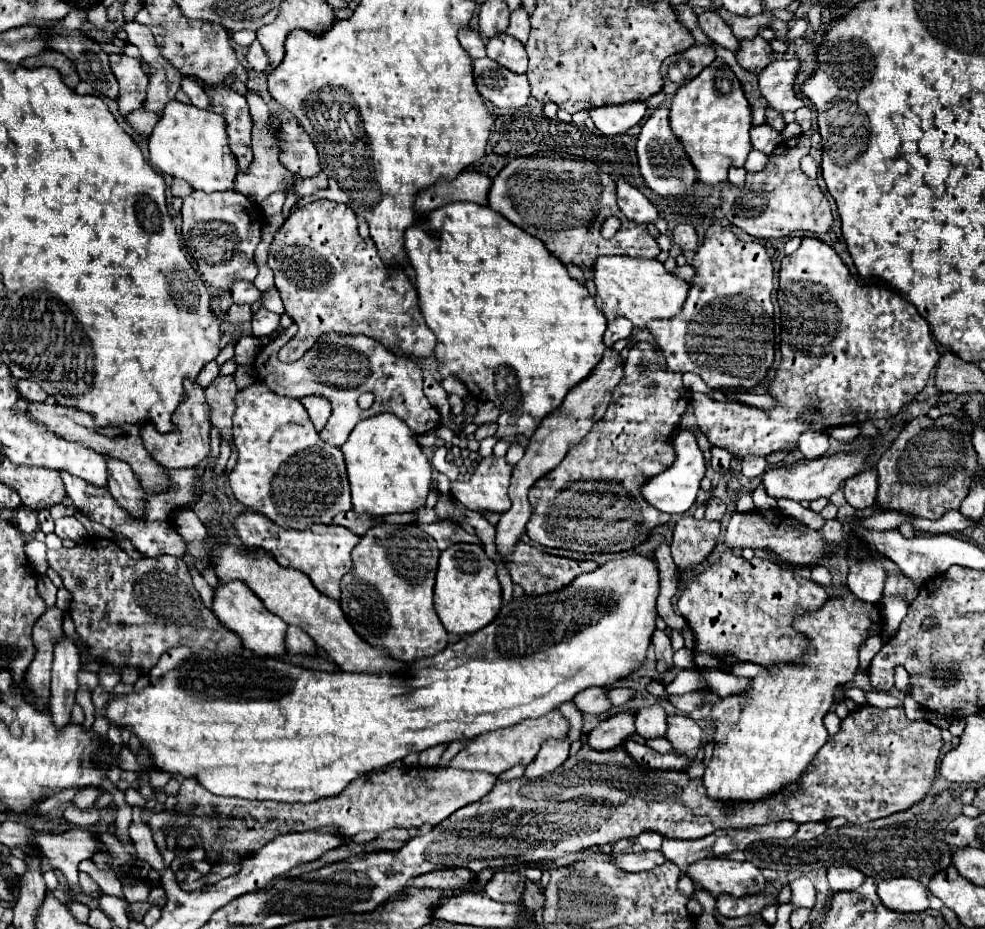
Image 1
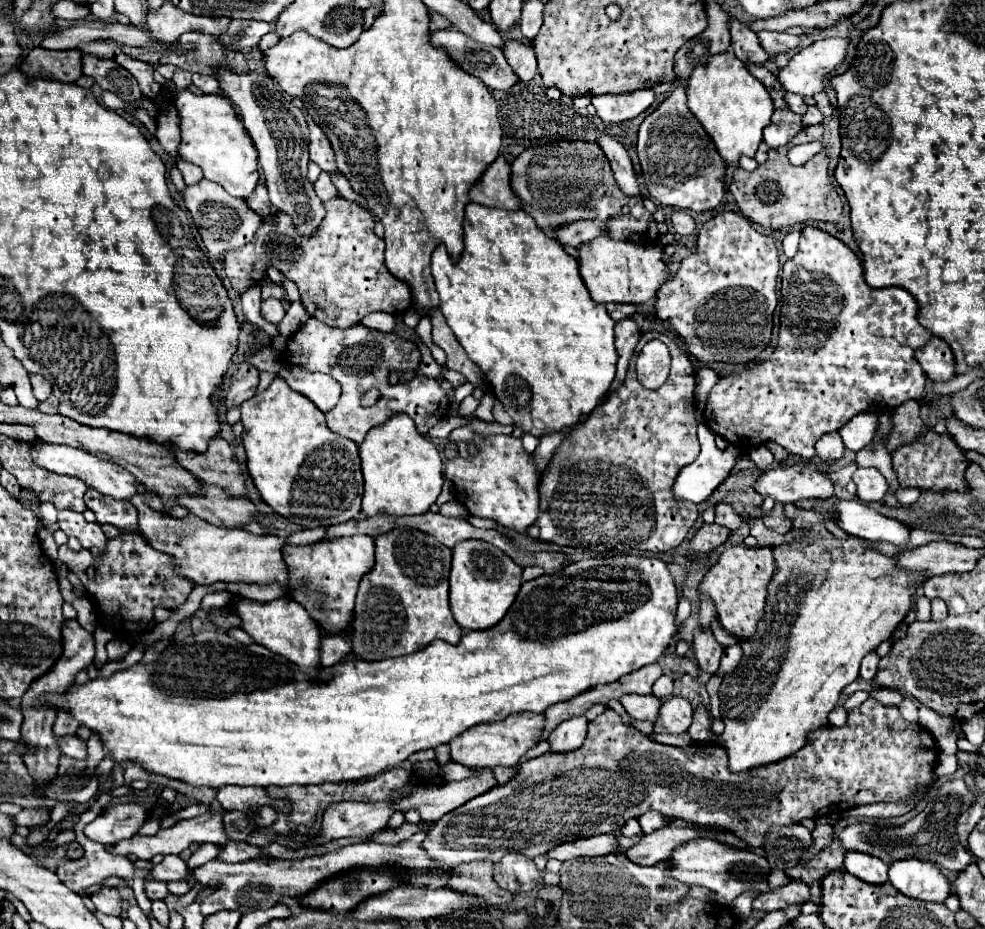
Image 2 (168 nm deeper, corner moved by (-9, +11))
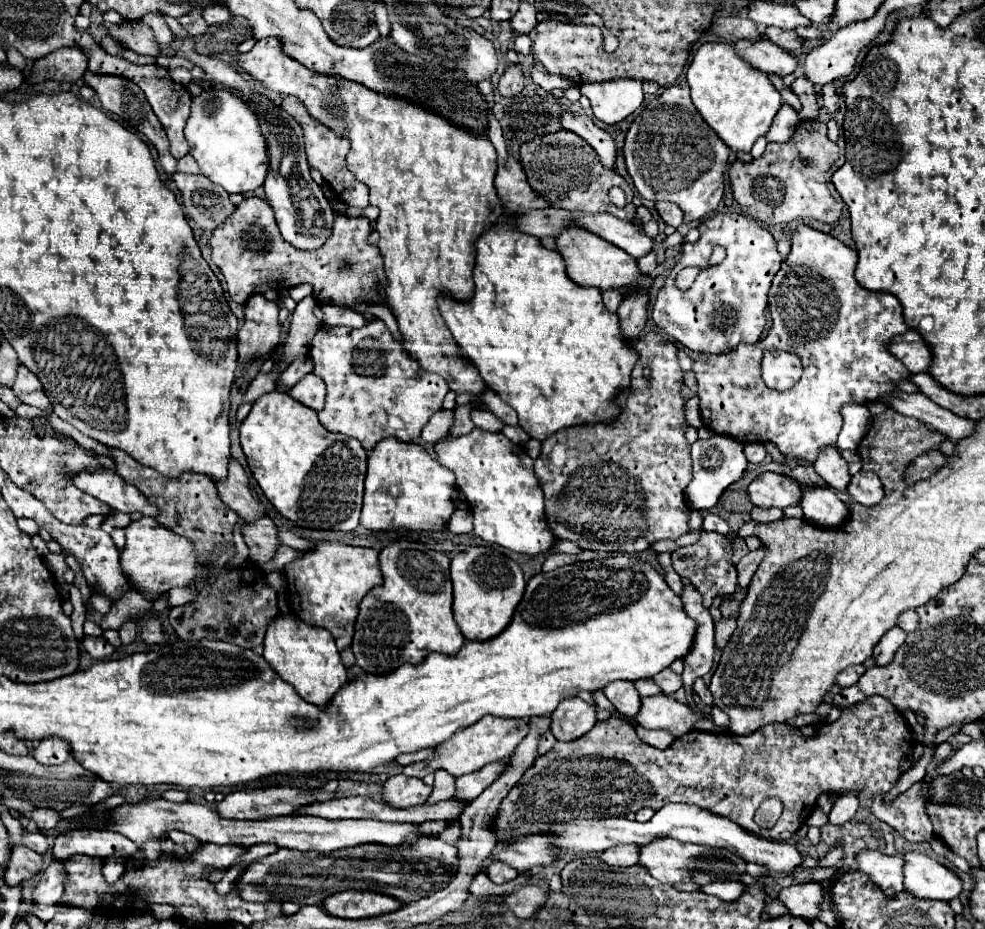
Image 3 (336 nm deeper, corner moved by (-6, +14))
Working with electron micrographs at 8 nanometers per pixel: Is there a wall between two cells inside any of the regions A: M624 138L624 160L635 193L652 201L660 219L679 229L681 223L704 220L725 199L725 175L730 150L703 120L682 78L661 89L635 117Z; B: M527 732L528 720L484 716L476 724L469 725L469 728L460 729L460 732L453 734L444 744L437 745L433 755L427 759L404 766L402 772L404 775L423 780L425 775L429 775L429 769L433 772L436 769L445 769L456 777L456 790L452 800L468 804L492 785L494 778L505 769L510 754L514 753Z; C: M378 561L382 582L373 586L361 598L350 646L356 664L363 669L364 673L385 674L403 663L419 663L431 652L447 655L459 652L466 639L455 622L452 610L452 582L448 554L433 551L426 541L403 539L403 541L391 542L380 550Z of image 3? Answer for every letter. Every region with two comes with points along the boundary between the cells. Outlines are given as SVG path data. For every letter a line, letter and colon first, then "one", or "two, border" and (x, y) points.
A: two, border (655, 203), (661, 200), (673, 202), (682, 211), (682, 219), (684, 221)
B: two, border (506, 761), (504, 759), (485, 764), (473, 772), (460, 774), (456, 778)
C: one

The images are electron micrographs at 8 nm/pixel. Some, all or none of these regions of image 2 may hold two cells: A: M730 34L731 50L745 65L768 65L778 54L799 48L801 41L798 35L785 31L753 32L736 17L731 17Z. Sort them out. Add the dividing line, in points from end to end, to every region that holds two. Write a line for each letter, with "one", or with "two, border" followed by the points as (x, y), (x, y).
A: two, border (758, 33), (759, 43), (771, 59)

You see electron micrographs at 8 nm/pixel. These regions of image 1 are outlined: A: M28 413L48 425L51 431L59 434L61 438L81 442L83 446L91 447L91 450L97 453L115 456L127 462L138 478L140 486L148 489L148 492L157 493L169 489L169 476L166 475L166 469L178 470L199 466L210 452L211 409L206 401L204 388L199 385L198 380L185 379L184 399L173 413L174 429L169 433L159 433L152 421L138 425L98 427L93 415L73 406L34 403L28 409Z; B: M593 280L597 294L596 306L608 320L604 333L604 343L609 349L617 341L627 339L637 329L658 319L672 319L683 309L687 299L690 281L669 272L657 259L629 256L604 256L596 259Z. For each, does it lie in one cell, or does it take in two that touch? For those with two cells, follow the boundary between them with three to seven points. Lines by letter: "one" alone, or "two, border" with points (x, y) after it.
A: two, border (138, 425), (138, 434), (146, 450), (158, 464), (166, 468)
B: two, border (608, 322), (614, 318), (624, 317), (635, 330)

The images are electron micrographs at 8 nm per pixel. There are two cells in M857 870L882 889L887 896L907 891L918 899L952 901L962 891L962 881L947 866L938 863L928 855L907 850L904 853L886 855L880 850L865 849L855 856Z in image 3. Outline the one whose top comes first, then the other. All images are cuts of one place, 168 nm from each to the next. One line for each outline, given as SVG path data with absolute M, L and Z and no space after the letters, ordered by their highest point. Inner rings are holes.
M865 849L855 856L857 870L882 889L887 896L904 891L902 854L886 855L880 850Z
M907 850L902 853L904 891L918 899L952 901L962 891L962 881L947 866L928 855Z

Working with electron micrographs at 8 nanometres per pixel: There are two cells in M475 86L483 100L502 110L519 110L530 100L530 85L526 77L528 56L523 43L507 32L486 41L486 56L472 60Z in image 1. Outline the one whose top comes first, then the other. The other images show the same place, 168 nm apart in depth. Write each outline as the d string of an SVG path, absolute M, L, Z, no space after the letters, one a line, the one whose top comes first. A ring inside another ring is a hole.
M507 32L490 37L486 41L486 56L512 73L526 74L528 69L528 56L524 44Z
M485 56L472 60L475 86L483 100L502 110L519 110L530 100L526 74L508 71L503 65Z

